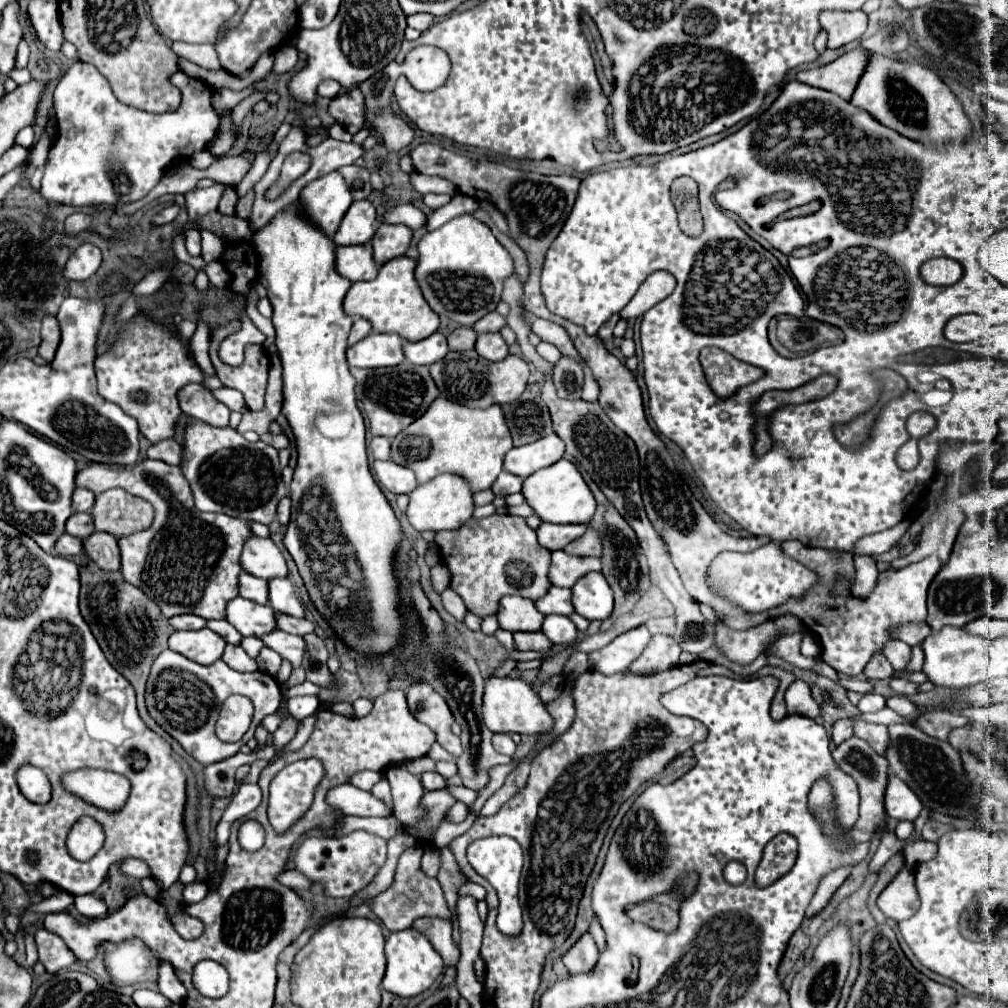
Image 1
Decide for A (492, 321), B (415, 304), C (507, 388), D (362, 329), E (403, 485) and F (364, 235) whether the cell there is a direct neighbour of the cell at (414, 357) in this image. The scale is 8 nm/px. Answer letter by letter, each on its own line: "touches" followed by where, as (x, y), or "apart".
A: apart
B: touches (422, 338)
C: touches (439, 360)
D: apart
E: apart
F: apart

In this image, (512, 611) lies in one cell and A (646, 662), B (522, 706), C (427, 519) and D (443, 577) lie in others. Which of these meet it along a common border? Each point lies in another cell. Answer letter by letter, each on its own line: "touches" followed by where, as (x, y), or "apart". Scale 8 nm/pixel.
A: apart
B: apart
C: apart
D: apart

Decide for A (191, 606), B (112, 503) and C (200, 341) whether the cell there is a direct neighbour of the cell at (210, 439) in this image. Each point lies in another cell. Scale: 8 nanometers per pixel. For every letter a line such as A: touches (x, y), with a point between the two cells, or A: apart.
A: touches (207, 511)
B: apart
C: apart

